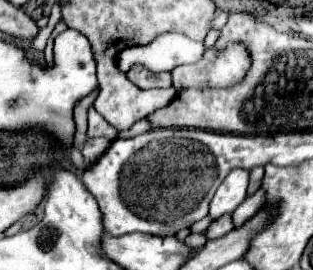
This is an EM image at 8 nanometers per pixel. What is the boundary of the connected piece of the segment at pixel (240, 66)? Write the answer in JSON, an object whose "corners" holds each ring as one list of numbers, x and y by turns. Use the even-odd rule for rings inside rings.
{"corners":[[232,41,226,49,206,49,202,59,192,63,192,65,180,65,176,69,172,69,172,85,176,89,176,93,196,87,196,89,228,89,238,85,248,69,250,69,250,53,248,49,240,43,240,41]]}

